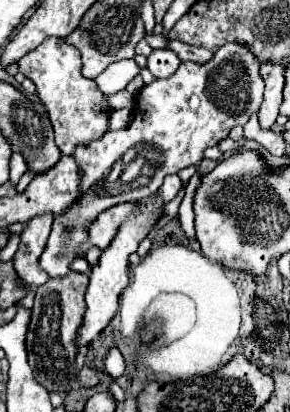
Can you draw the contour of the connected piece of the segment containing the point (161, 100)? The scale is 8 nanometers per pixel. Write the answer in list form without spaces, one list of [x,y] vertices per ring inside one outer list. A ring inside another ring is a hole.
[[[225,43],[215,51],[215,55],[207,63],[181,63],[175,75],[167,79],[155,79],[151,85],[145,85],[141,93],[137,95],[135,105],[135,117],[129,127],[119,131],[107,131],[101,139],[89,141],[85,145],[77,145],[73,157],[79,167],[79,197],[73,205],[69,205],[59,217],[53,221],[53,229],[47,241],[47,247],[39,259],[39,267],[51,277],[65,277],[71,271],[71,263],[77,259],[77,251],[81,245],[89,239],[89,227],[91,221],[97,219],[97,215],[113,205],[125,203],[125,201],[141,201],[157,193],[161,187],[165,175],[177,173],[189,165],[197,165],[203,159],[203,149],[213,147],[217,141],[225,139],[229,131],[237,125],[245,125],[251,115],[257,115],[261,101],[263,101],[263,89],[265,81],[259,75],[259,59],[253,55],[253,51],[243,43]],[[137,161],[141,167],[137,173],[129,171],[129,163]]]

